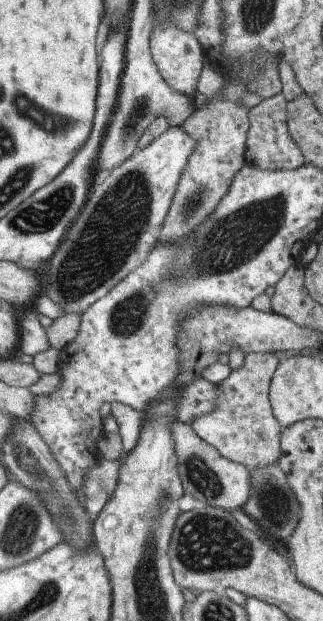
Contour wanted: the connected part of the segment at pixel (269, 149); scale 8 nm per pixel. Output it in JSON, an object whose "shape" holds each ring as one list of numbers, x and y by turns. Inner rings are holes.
{"shape":[[275,95,261,101,250,110,250,132,247,141,246,162,263,170,295,170,302,167,305,157,288,125,288,100]]}

